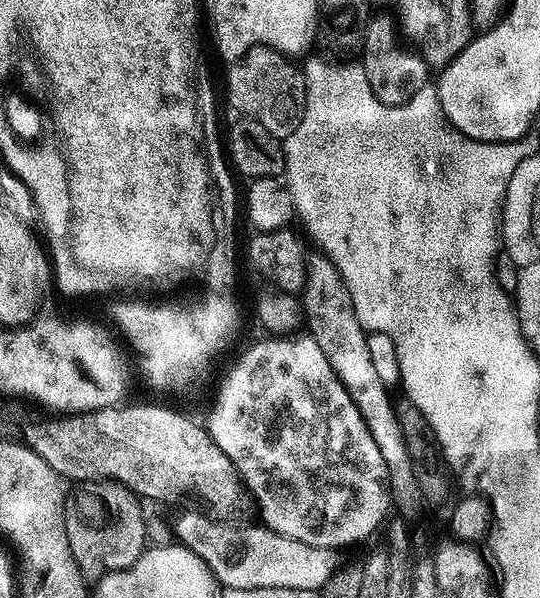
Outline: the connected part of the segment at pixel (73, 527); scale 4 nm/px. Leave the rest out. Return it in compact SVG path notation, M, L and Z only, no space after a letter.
M108 478L78 484L81 485L68 493L65 502L65 529L71 554L75 554L82 574L86 578L100 578L109 571L128 568L147 547L147 517L141 513L142 501L122 484Z

